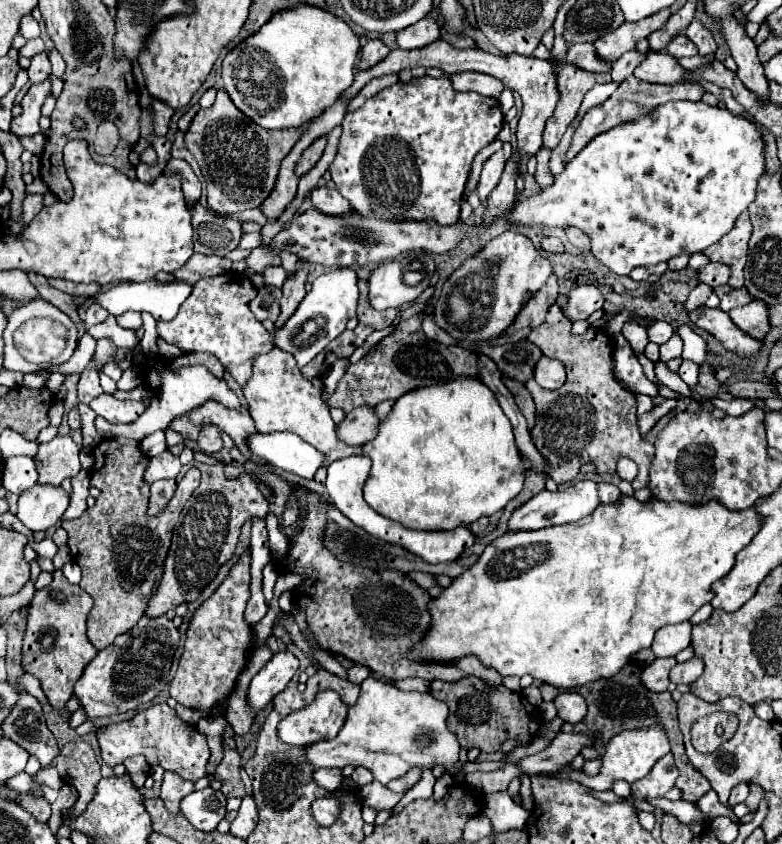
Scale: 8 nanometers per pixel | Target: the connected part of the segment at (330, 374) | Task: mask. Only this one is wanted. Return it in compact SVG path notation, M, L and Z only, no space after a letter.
M348 358L338 359L328 369L328 371L324 375L324 378L322 378L324 383L325 396L330 396L334 392L337 383L347 371L348 365Z

